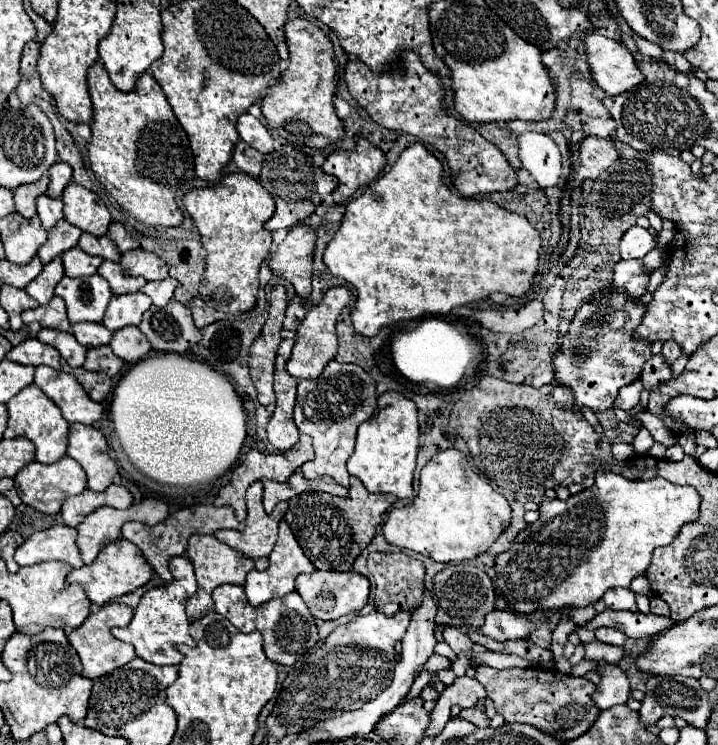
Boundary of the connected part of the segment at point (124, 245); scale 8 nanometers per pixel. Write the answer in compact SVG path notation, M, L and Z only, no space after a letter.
M114 221L114 223L110 223L108 237L110 237L112 241L116 241L116 245L118 245L120 253L124 253L124 251L130 251L130 249L136 249L136 247L138 247L138 241L130 237L130 233L124 229L124 225L122 225L122 223L116 223L116 221Z

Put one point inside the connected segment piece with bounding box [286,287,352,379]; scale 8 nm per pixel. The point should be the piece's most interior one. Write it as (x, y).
(316, 344)

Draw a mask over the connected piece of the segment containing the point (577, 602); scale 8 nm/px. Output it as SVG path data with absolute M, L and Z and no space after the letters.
M598 469L598 479L590 489L570 495L568 501L546 499L540 503L540 519L528 525L512 543L512 547L496 557L498 579L494 583L498 597L518 613L530 613L538 607L588 607L602 599L612 587L630 587L632 579L646 573L652 551L660 545L668 545L680 533L682 525L698 521L700 495L690 485L674 485L666 479L630 481L614 471Z

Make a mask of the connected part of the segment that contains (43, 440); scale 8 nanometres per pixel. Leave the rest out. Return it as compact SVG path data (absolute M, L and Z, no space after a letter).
M28 385L18 395L14 395L14 399L8 401L8 413L10 419L4 439L14 439L14 437L30 439L36 445L36 461L40 463L56 463L60 457L64 457L68 423L62 417L56 403L52 403L52 399L48 399L36 385Z

